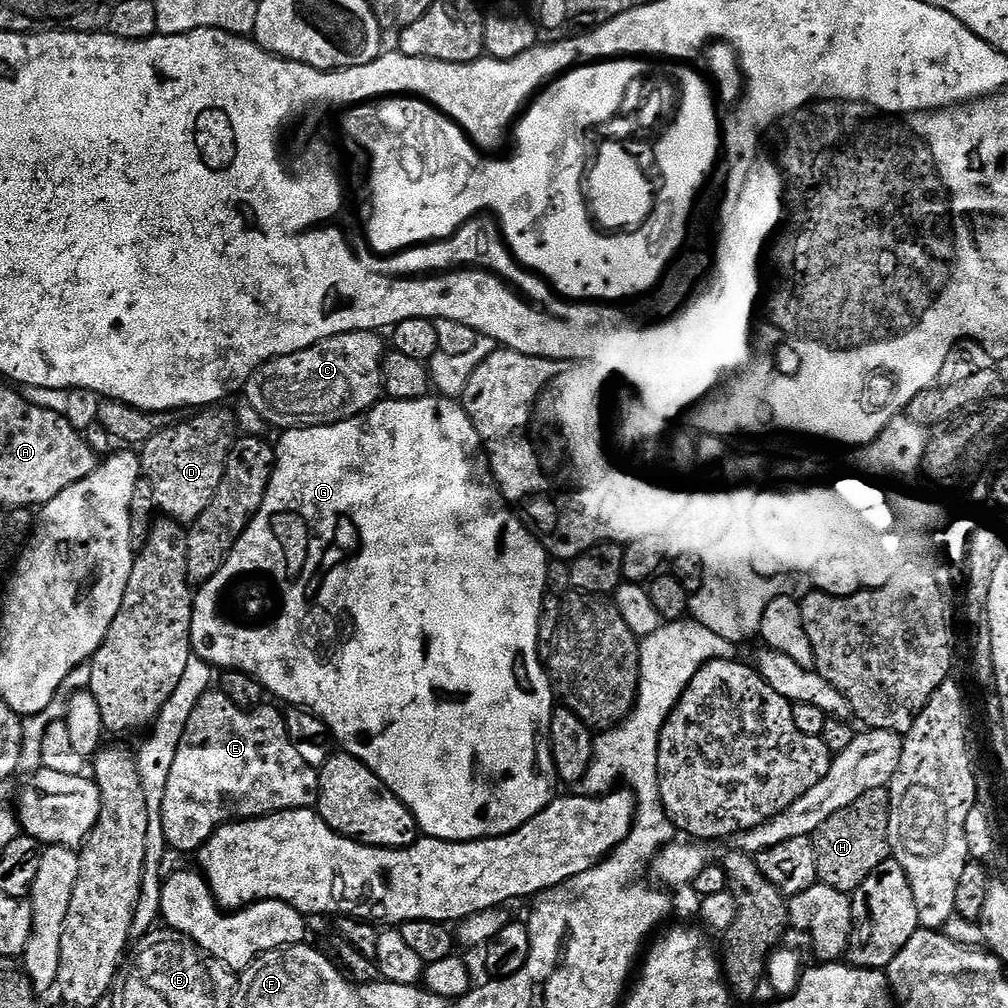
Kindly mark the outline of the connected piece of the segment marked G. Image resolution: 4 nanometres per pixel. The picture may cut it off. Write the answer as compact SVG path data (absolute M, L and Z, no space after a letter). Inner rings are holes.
M429 394L417 400L389 400L384 398L360 416L343 420L337 424L318 426L317 428L290 428L287 429L286 436L288 436L288 440L284 440L281 444L278 444L278 470L273 471L270 482L268 483L268 489L266 490L266 498L262 502L262 506L258 510L255 520L251 520L248 523L246 530L242 534L242 538L238 538L238 542L234 546L234 550L229 554L228 560L222 566L222 570L218 570L218 574L214 574L214 578L210 578L205 584L199 585L198 591L195 593L194 603L192 605L193 653L199 659L212 665L213 669L250 674L264 687L265 693L272 695L273 692L278 699L285 700L285 705L309 709L319 720L324 721L329 733L334 737L335 743L337 740L340 743L337 745L343 751L357 755L365 762L372 762L372 759L377 756L384 763L384 772L382 771L384 783L394 786L400 799L407 803L408 809L410 809L416 818L419 831L425 837L434 840L463 842L466 840L489 840L492 836L505 836L514 830L518 830L530 818L537 816L547 804L552 803L554 799L552 783L557 783L558 780L556 771L552 765L552 747L548 745L550 718L554 709L554 693L551 680L546 678L545 665L540 662L539 658L540 611L544 608L544 600L546 601L546 570L550 563L550 557L545 552L544 547L537 542L536 537L532 535L528 525L521 521L519 515L513 511L508 501L504 499L504 495L501 494L500 489L497 488L496 479L492 477L492 469L488 466L486 453L480 442L480 436L474 430L474 426L466 414L463 403L439 394ZM256 567L271 570L270 574L276 578L277 587L288 588L290 590L290 603L283 607L274 626L266 626L259 634L254 634L250 630L247 632L234 630L230 633L227 615L218 610L220 596L227 591L229 583L234 582L233 574L245 573L247 569ZM229 634L230 639L232 639L232 652L224 652L224 636L226 637ZM424 748L429 748L432 752L441 752L440 760L442 763L448 764L448 772L442 773L441 776L436 772L430 773L428 776L429 784L423 784L420 780L404 780L404 776L400 772L405 772L406 775L412 776L415 772L423 770L424 763L428 760L428 752Z

